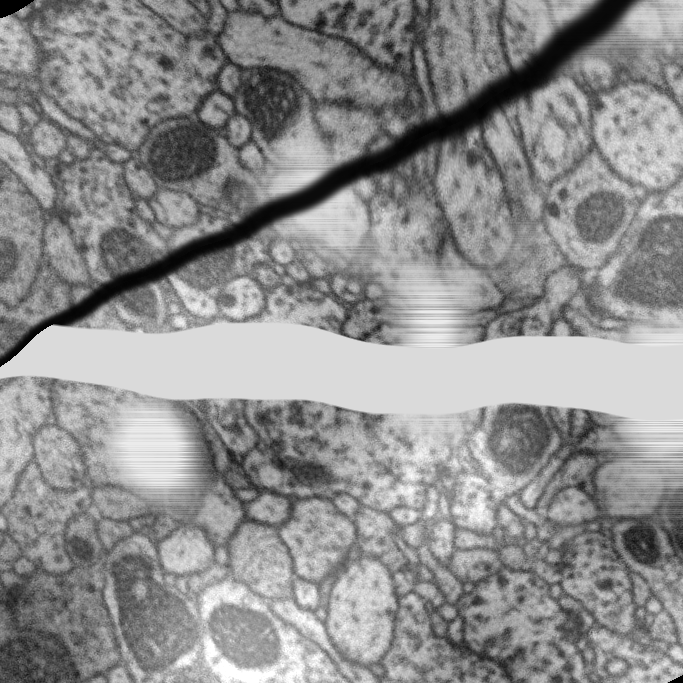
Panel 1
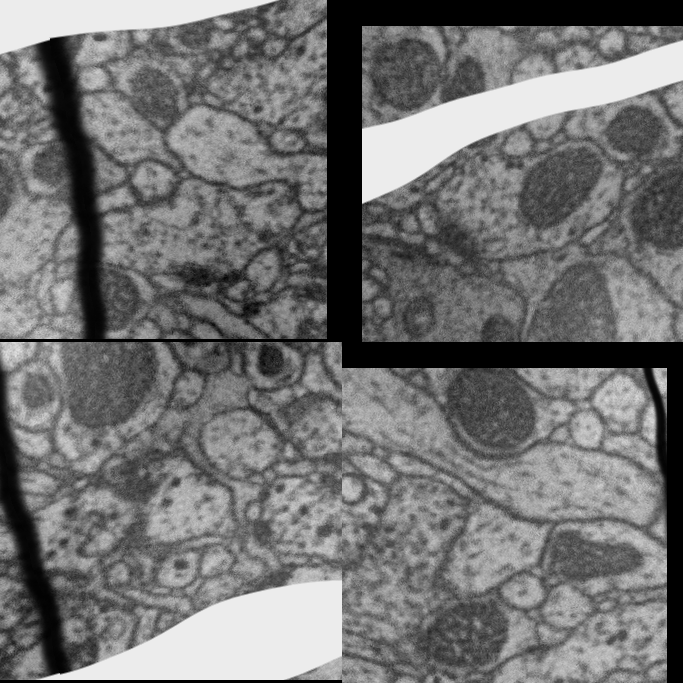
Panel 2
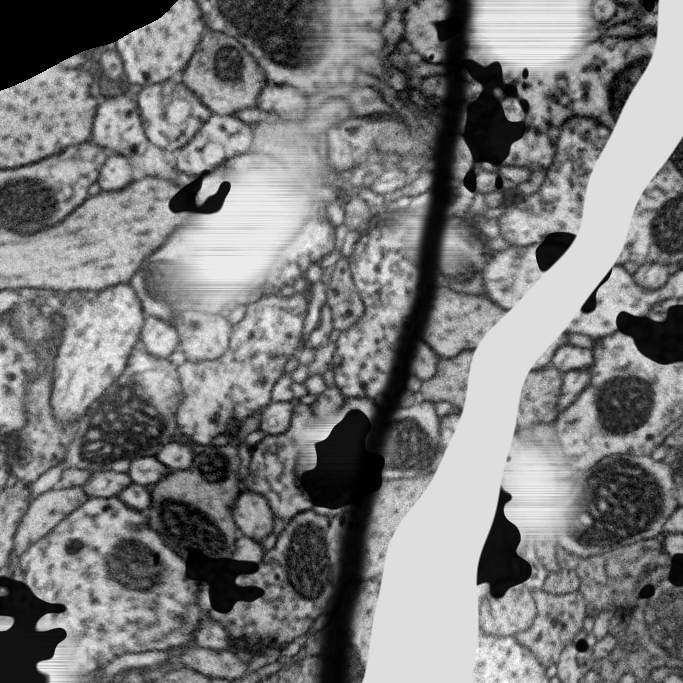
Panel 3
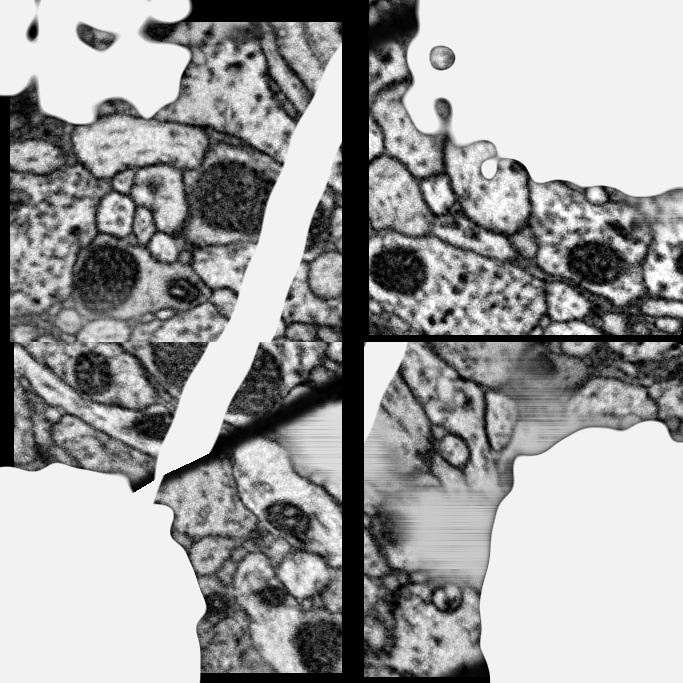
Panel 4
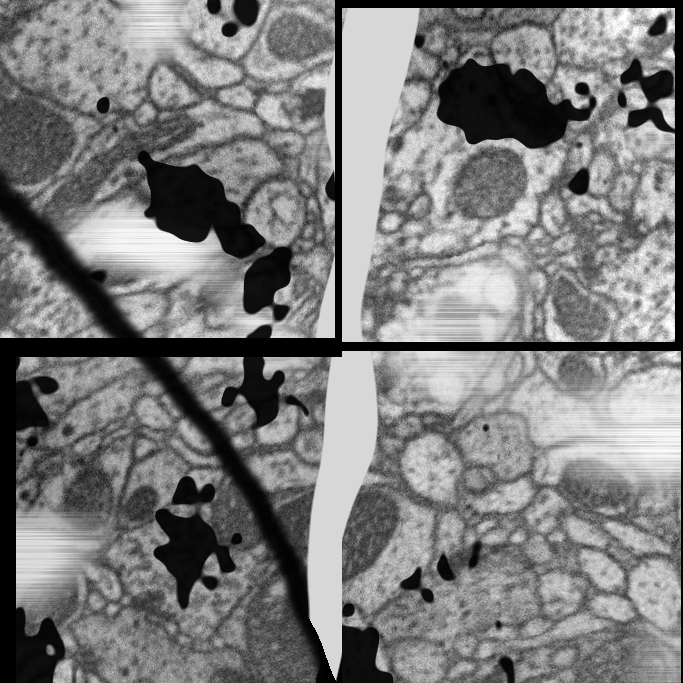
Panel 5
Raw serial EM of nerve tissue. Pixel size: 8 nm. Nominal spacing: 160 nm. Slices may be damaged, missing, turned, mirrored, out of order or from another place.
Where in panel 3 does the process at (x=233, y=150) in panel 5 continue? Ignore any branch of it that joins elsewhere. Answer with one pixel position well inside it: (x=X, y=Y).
(x=96, y=246)

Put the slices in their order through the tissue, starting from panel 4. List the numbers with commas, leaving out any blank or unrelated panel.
4, 1, 3, 2, 5

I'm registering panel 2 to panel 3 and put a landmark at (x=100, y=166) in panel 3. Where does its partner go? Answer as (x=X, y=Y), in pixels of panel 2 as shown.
(x=574, y=420)

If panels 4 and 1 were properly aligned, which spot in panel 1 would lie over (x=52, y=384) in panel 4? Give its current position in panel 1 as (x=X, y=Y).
(x=74, y=245)

